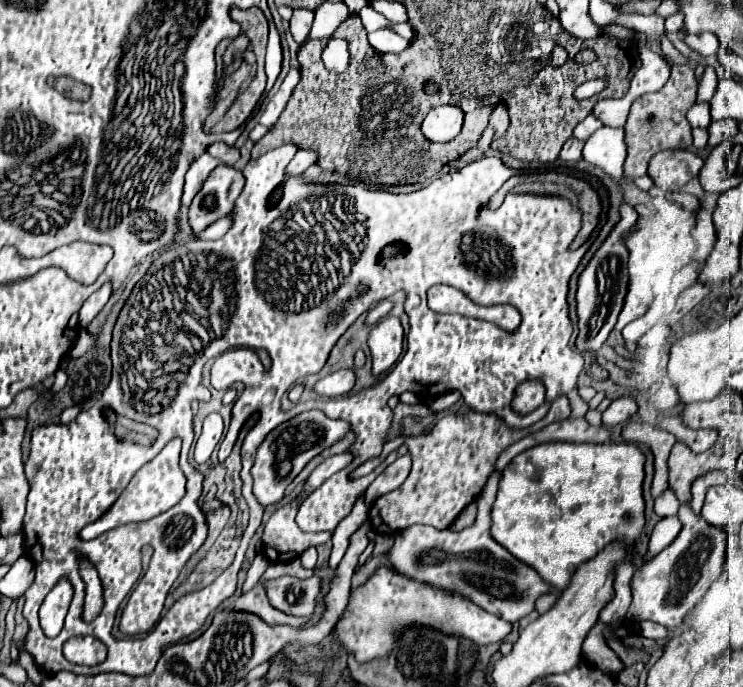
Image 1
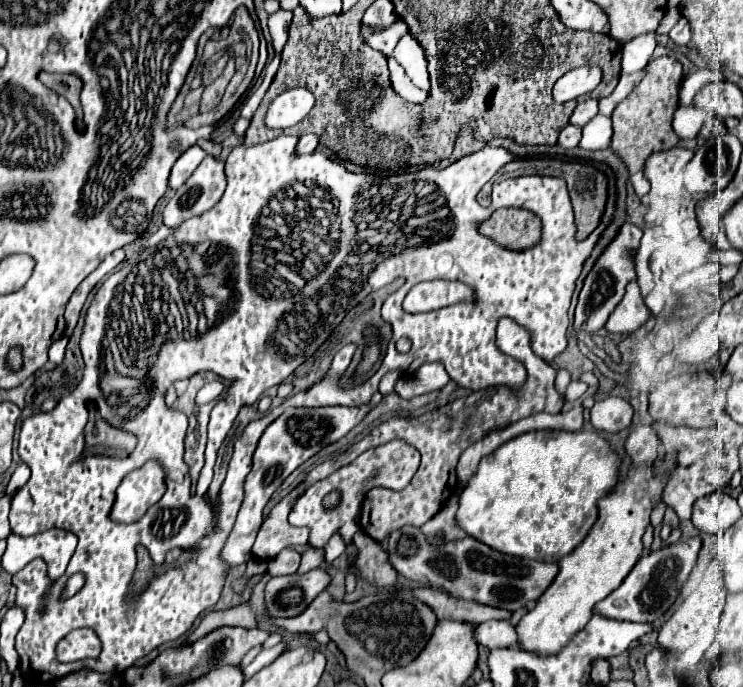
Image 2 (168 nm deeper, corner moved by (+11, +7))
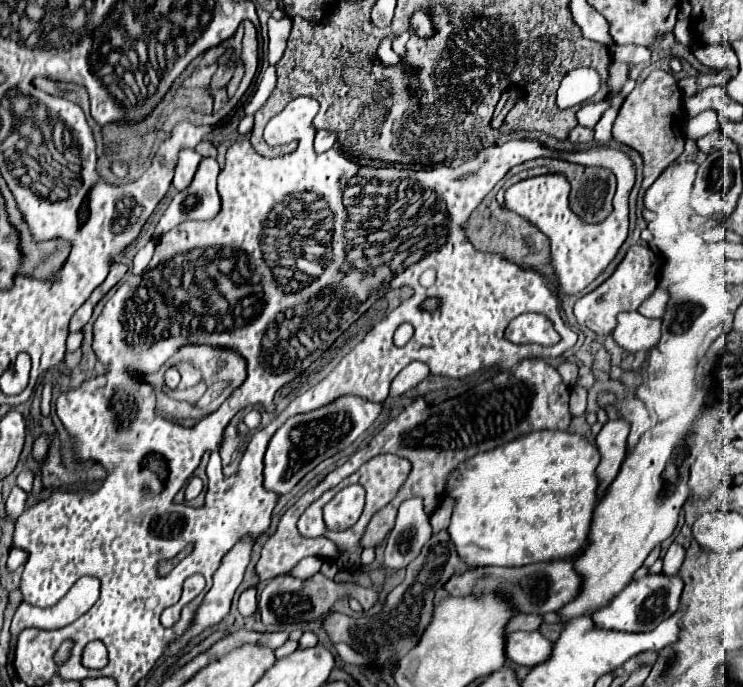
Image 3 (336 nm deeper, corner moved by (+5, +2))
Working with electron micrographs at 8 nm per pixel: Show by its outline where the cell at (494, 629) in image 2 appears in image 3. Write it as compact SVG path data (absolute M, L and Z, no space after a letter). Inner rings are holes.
M510 632L506 638L506 658L514 664L534 668L552 654L552 642L540 632Z

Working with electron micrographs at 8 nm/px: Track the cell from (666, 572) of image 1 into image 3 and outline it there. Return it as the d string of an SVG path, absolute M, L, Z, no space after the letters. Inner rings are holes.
M664 574L644 576L642 580L630 582L626 590L616 594L602 610L592 614L592 622L596 628L602 630L618 630L618 632L650 632L658 626L658 622L670 618L678 610L678 600L682 594L682 580L680 576L668 578Z

